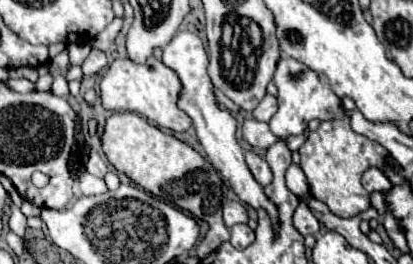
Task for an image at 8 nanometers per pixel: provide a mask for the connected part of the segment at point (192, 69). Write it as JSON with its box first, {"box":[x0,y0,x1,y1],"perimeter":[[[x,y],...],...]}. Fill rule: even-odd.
{"box":[162,31,278,221],"perimeter":[[[190,31],[176,33],[174,39],[162,49],[162,63],[166,67],[170,67],[178,75],[178,79],[182,83],[182,91],[180,91],[180,97],[178,97],[178,107],[192,119],[196,137],[198,137],[202,149],[206,151],[206,157],[212,163],[212,167],[224,179],[228,179],[230,187],[234,189],[234,193],[244,203],[252,205],[254,209],[266,209],[268,215],[276,221],[278,213],[274,211],[274,205],[270,203],[270,199],[266,199],[262,185],[252,177],[252,173],[250,173],[250,169],[248,169],[248,165],[244,161],[244,149],[240,147],[240,143],[236,139],[238,123],[232,117],[232,113],[228,109],[222,109],[218,105],[218,101],[216,101],[214,85],[212,85],[212,81],[210,81],[210,77],[206,73],[208,55],[204,51],[204,45],[202,45],[200,37],[194,35],[194,33],[190,33]]]}

